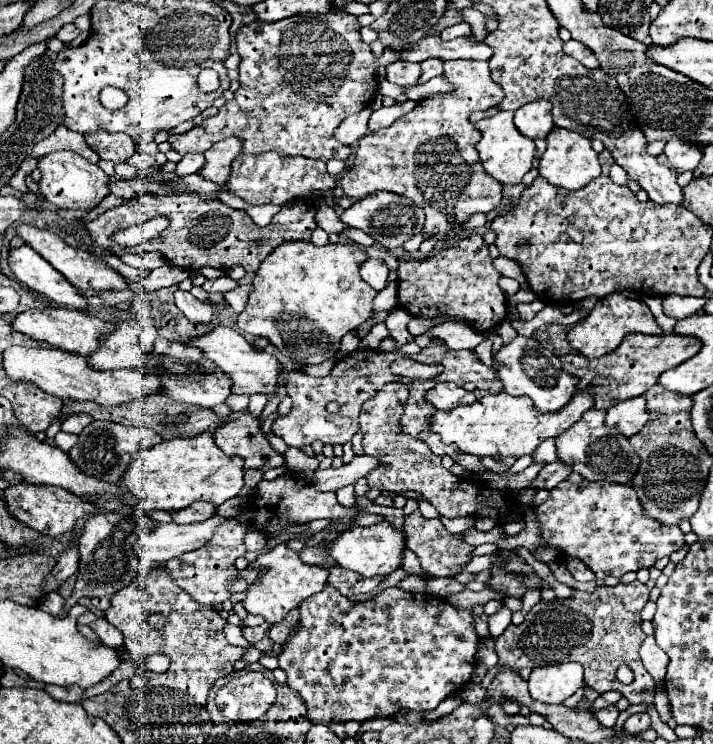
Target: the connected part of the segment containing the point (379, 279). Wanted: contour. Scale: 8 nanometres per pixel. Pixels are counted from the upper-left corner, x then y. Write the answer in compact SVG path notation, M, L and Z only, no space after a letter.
M368 257L366 263L360 263L360 275L366 283L370 283L376 291L382 291L386 287L386 279L388 279L388 267L382 259L374 259Z

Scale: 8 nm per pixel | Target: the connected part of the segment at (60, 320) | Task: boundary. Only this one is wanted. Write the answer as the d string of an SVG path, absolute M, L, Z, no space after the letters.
M48 307L48 309L36 309L36 311L30 309L24 313L18 313L14 317L12 327L36 341L44 341L52 347L62 347L66 351L82 353L86 357L98 345L98 335L102 335L102 331L110 331L108 321L102 321L98 317L90 317L90 315L76 311L76 309L60 309L60 307Z

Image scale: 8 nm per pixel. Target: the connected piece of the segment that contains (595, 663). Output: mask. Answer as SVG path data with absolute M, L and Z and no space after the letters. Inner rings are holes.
M618 583L616 587L596 587L592 593L572 589L568 599L540 601L530 609L524 623L508 625L506 631L496 637L496 653L500 657L498 665L520 671L524 667L536 669L544 665L554 665L562 661L578 661L584 667L584 681L600 695L616 689L630 703L648 703L650 717L660 717L654 709L654 689L656 681L644 669L638 649L646 635L640 625L640 611L648 601L648 589L640 583ZM620 665L628 665L634 671L634 681L624 685L616 679Z

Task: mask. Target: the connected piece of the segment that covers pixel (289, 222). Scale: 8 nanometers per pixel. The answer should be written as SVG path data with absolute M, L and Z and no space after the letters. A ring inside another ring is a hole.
M178 193L178 195L170 195L170 197L160 197L160 199L152 197L152 195L150 197L144 195L140 199L126 201L122 207L116 207L116 209L110 209L110 211L98 215L96 219L84 223L84 229L88 231L90 239L98 247L102 247L118 257L124 253L142 253L146 249L154 249L154 251L160 251L172 265L178 265L178 267L184 267L190 271L198 271L202 267L230 269L234 265L240 265L246 271L254 273L258 269L258 263L262 263L262 259L266 255L270 255L270 251L274 251L274 247L278 243L298 241L298 239L308 241L316 227L314 213L316 213L316 209L312 203L294 201L294 203L282 205L280 213L274 215L270 225L258 227L246 211L232 209L218 199L202 199L200 195L194 195L194 193ZM158 213L168 215L168 219L172 221L162 235L158 235L138 247L130 247L130 249L122 249L110 241L110 235L114 231L130 227L130 225L140 225L140 223L148 221L150 217L156 217Z

